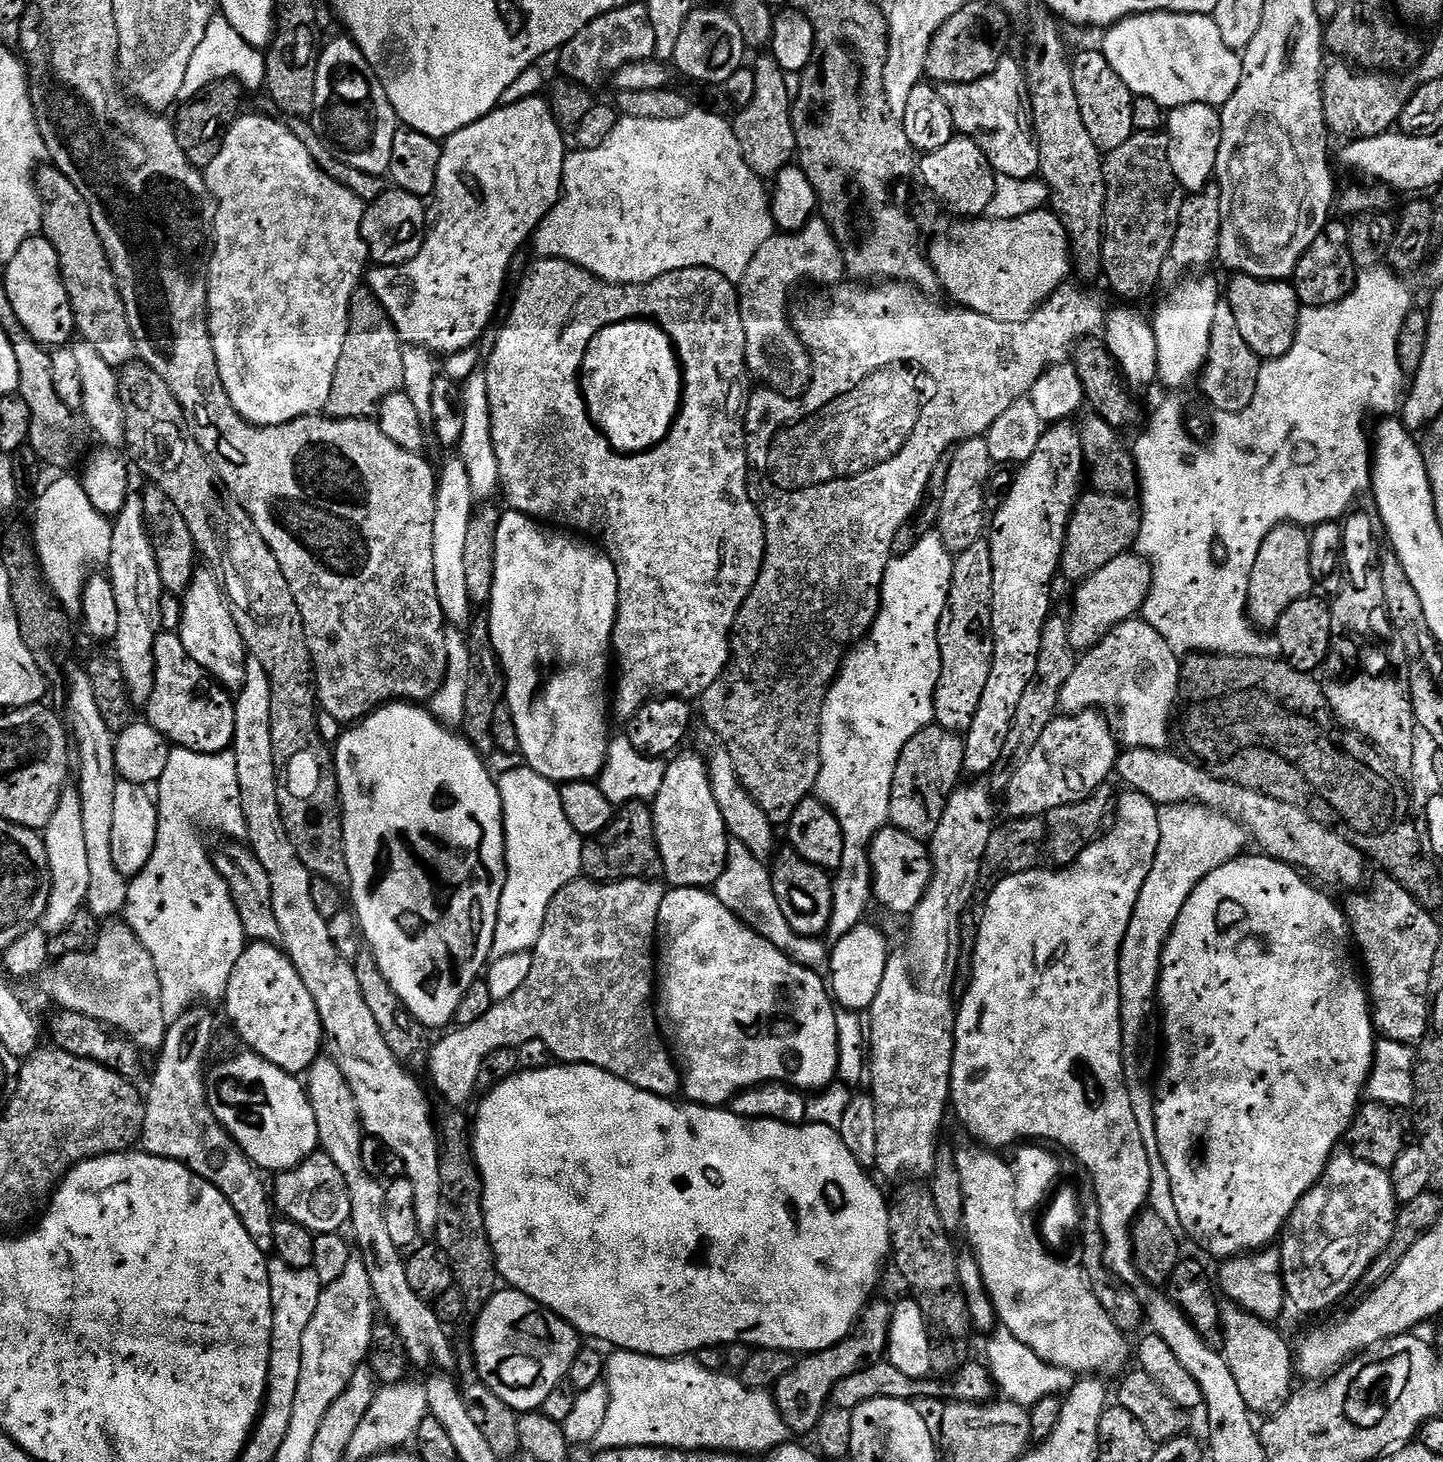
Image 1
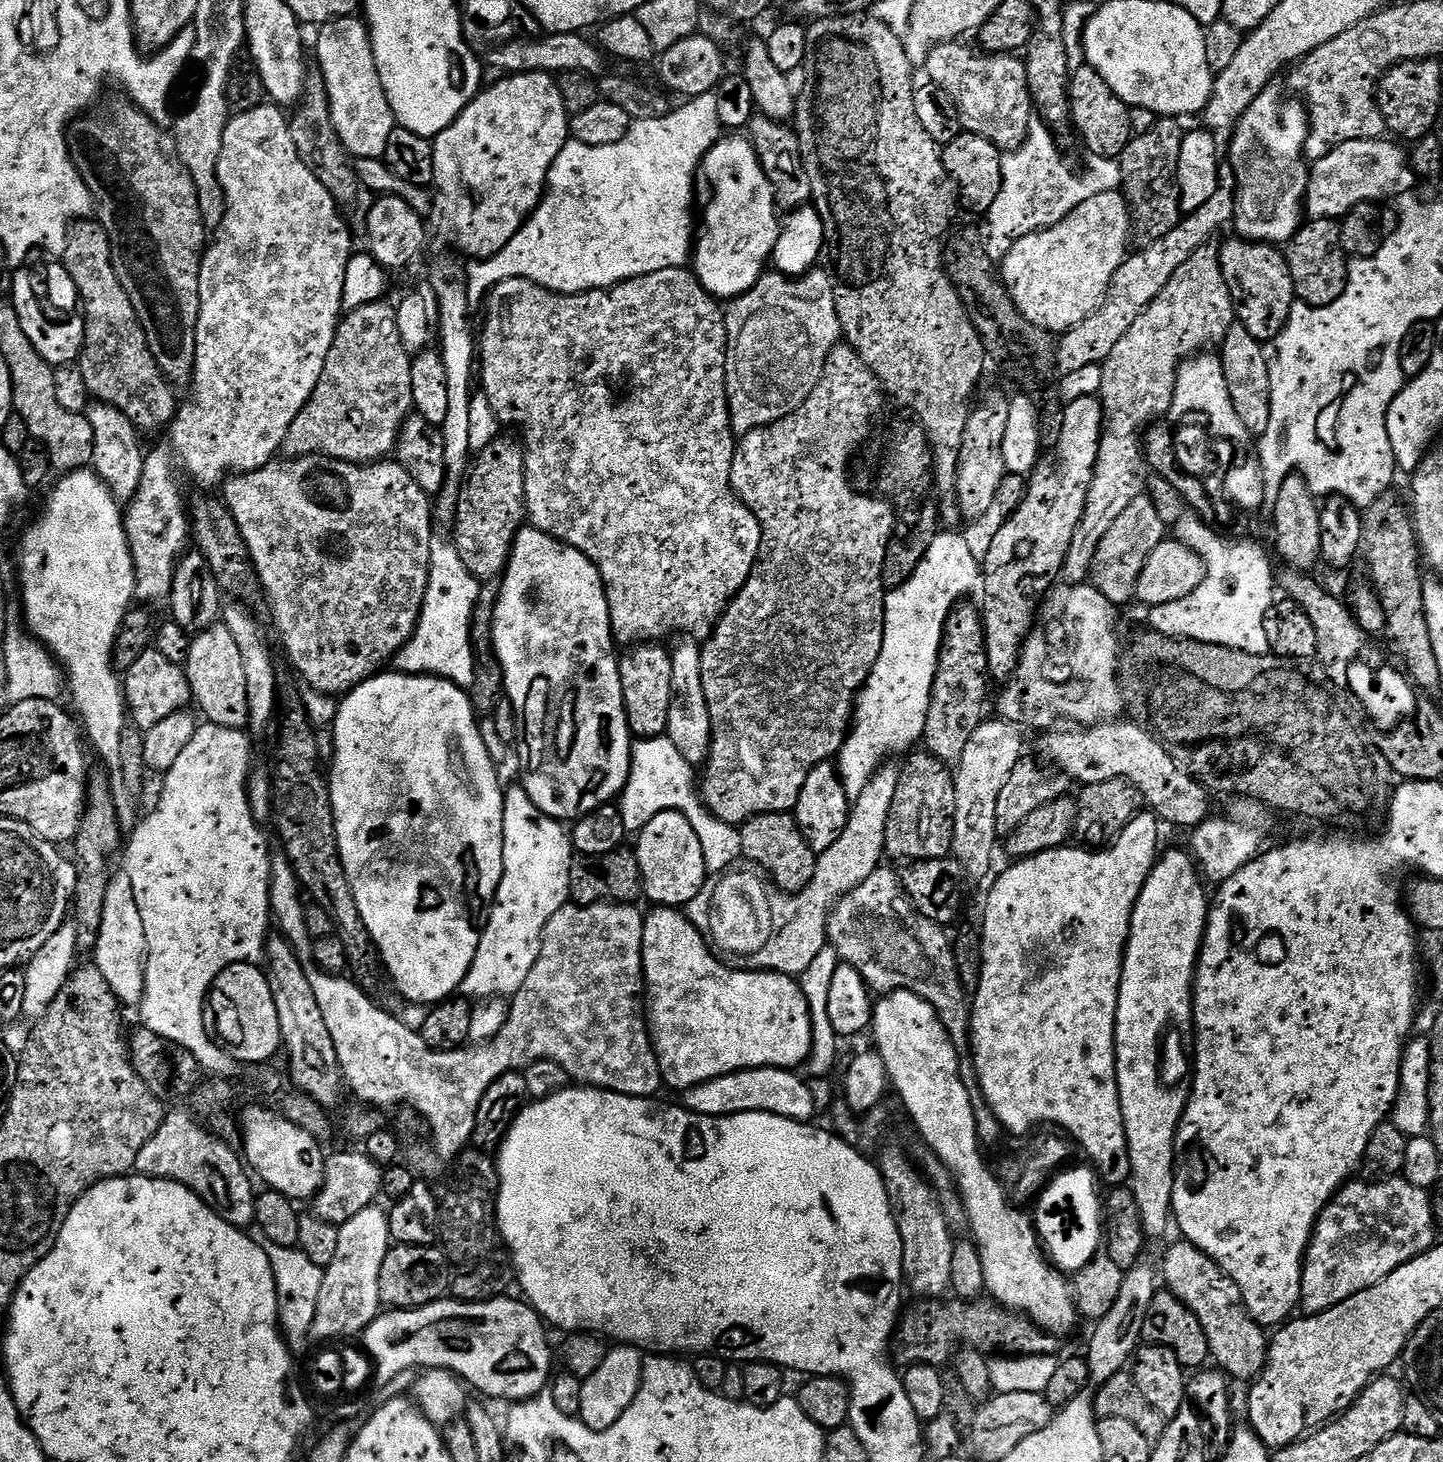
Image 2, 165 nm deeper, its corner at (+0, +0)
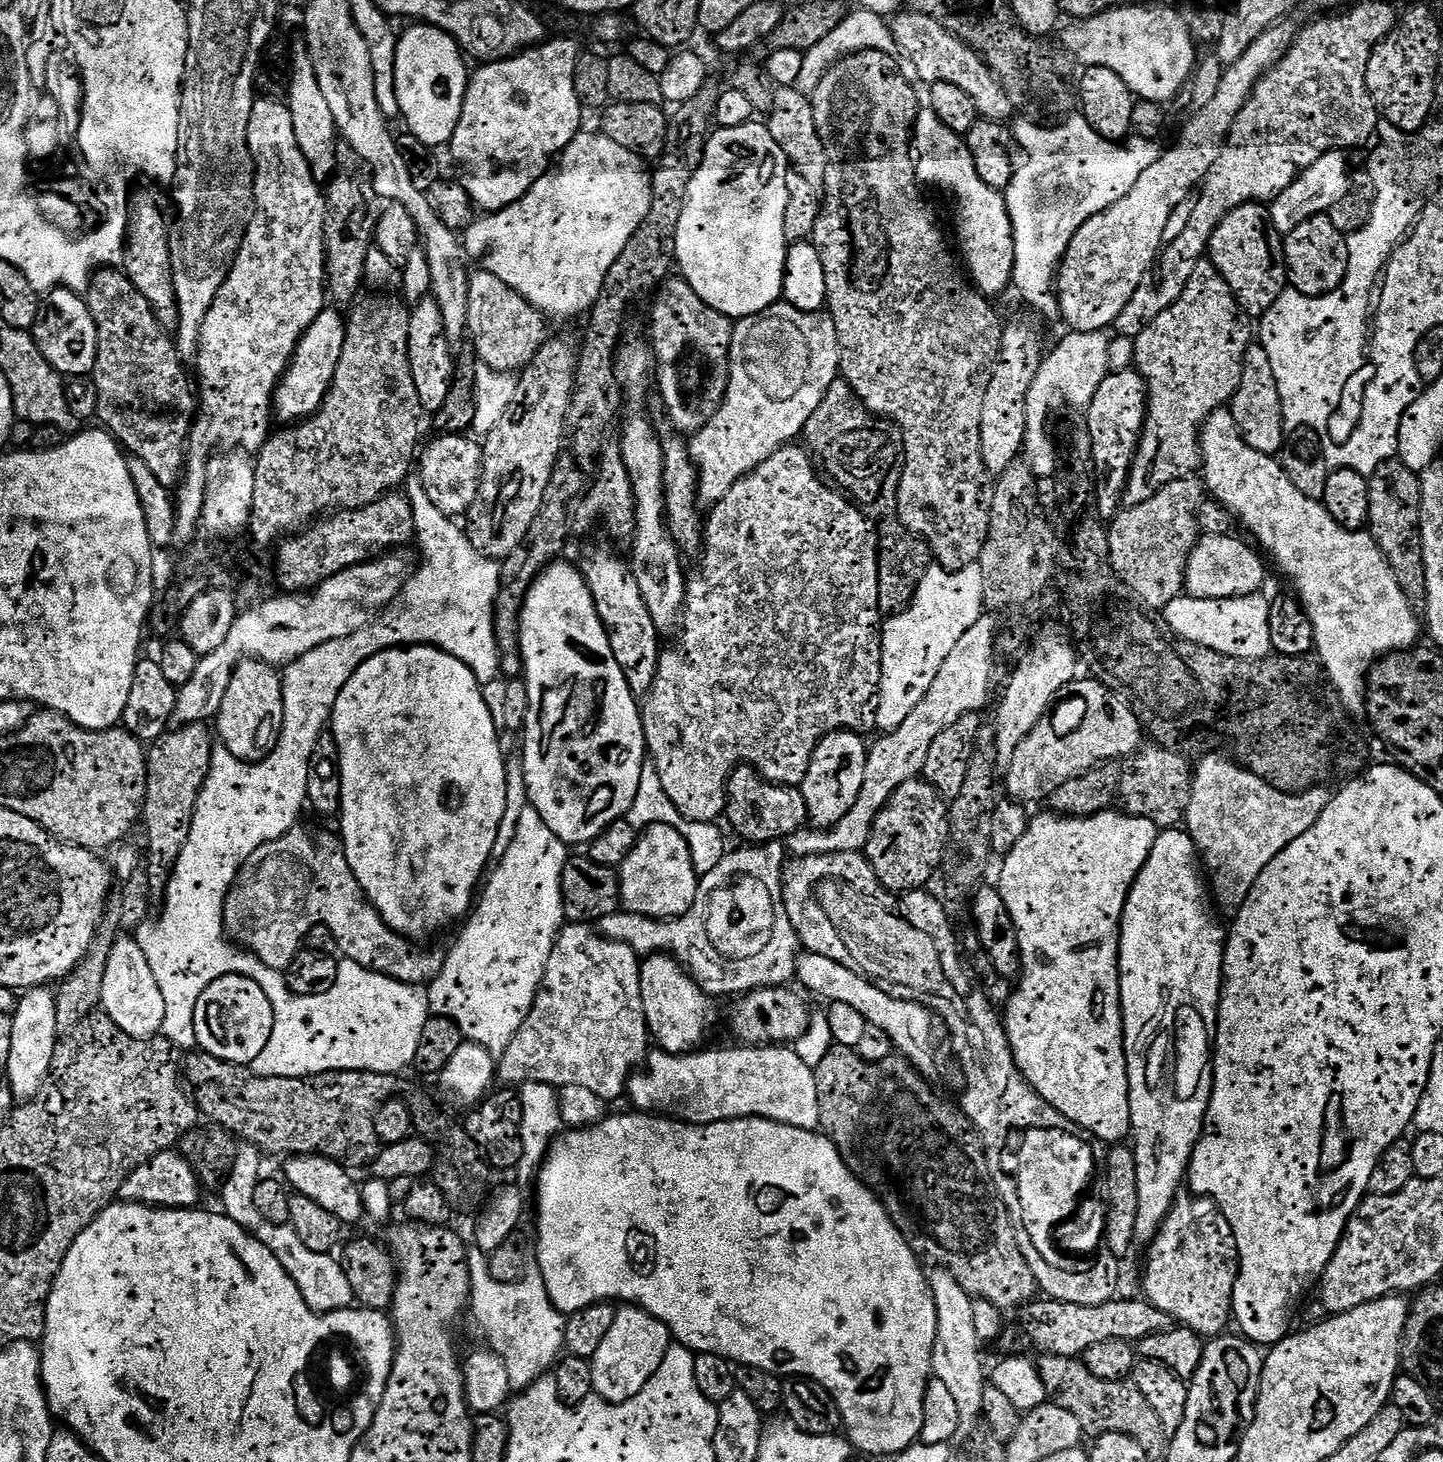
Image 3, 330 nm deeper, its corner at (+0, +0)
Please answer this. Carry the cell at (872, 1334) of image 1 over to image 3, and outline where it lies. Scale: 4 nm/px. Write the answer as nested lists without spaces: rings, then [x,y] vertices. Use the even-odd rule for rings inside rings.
[[[1040,1298],[1029,1303],[1021,1311],[1025,1312],[1020,1316],[1020,1328],[1024,1331],[1025,1338],[1044,1356],[1080,1358],[1097,1342],[1111,1340],[1138,1342],[1150,1334],[1165,1332],[1174,1327],[1171,1316],[1167,1316],[1165,1312],[1143,1299],[1132,1299],[1136,1298],[1113,1298],[1102,1306],[1078,1306],[1061,1300]]]

